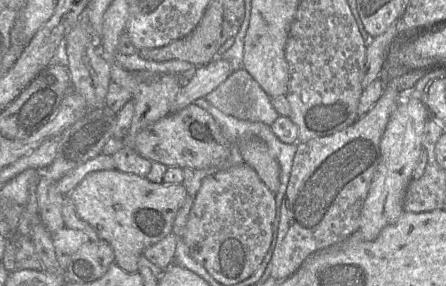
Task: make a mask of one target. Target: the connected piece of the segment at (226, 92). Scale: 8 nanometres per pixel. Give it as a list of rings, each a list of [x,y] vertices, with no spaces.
[[[243,68],[234,71],[225,81],[204,98],[225,115],[240,120],[263,122],[270,126],[279,117],[278,112],[271,103],[271,98]]]

